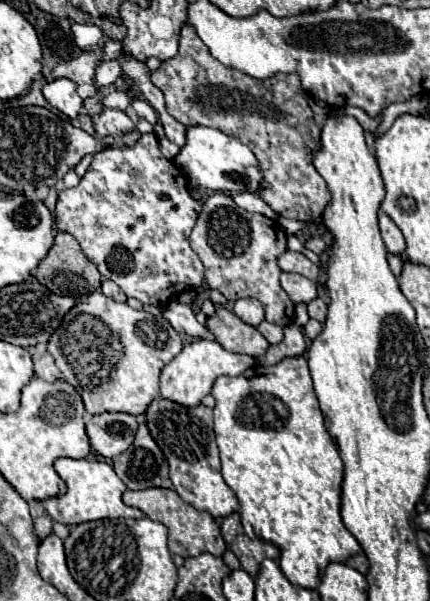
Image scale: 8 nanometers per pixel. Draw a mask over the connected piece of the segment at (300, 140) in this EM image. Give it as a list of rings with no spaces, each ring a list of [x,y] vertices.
[[[184,24],[178,56],[162,62],[160,68],[150,74],[150,80],[164,92],[168,112],[186,128],[210,126],[236,136],[250,146],[264,174],[260,198],[276,214],[298,222],[322,222],[322,212],[330,202],[330,192],[312,164],[312,152],[320,142],[320,128],[314,124],[308,94],[302,90],[296,74],[276,74],[270,80],[250,78],[248,74],[212,58],[196,30]]]

